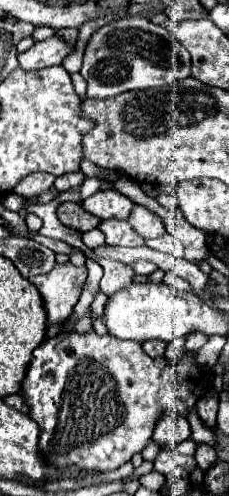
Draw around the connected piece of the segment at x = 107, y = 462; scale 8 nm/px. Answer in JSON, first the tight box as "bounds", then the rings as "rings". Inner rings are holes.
{"bounds":[20,331,212,471],"rings":[[[72,331],[40,343],[32,353],[20,395],[30,409],[28,417],[40,427],[38,449],[42,461],[54,469],[76,465],[82,471],[114,471],[130,461],[134,453],[140,453],[148,445],[162,411],[186,415],[188,409],[196,405],[198,397],[212,387],[210,380],[204,380],[212,379],[211,372],[208,374],[191,359],[208,339],[206,333],[190,333],[184,345],[184,359],[174,365],[164,357],[150,359],[142,353],[142,345],[137,341],[116,339],[112,335],[98,337],[94,331],[84,335]]]}

